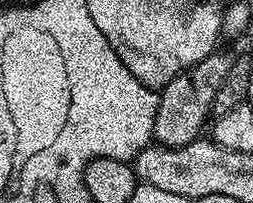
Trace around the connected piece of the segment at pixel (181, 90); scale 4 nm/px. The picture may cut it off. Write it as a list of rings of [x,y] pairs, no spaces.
[[[222,49],[215,50],[213,55],[204,57],[196,65],[192,65],[184,73],[180,73],[166,87],[161,88],[156,109],[156,125],[154,126],[155,144],[163,147],[179,147],[188,145],[193,139],[203,134],[202,126],[211,118],[214,110],[214,98],[221,89],[224,77],[228,75],[231,56],[226,56]]]

